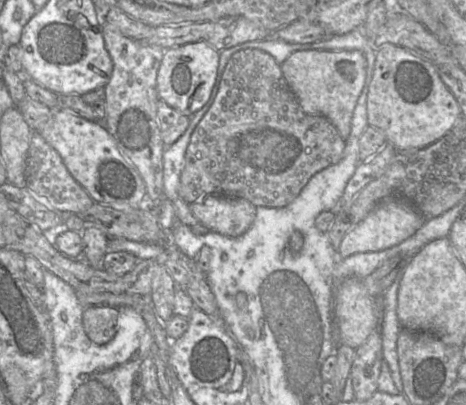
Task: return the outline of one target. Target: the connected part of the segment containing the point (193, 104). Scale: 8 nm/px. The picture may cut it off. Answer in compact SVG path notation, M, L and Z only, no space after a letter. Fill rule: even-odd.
M203 41L166 50L157 75L160 100L192 116L209 101L217 78L219 59L220 52Z

